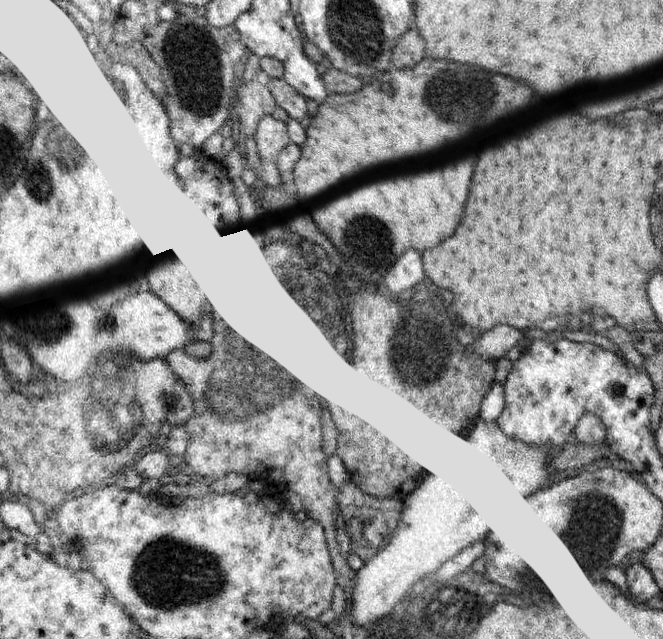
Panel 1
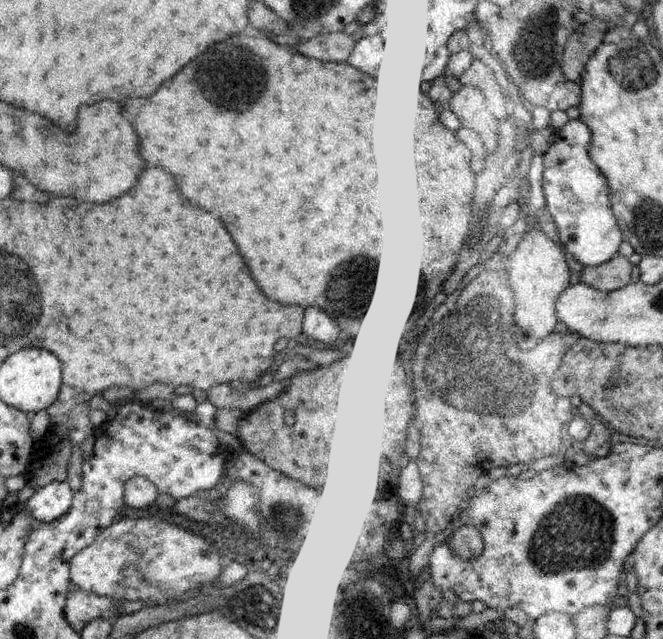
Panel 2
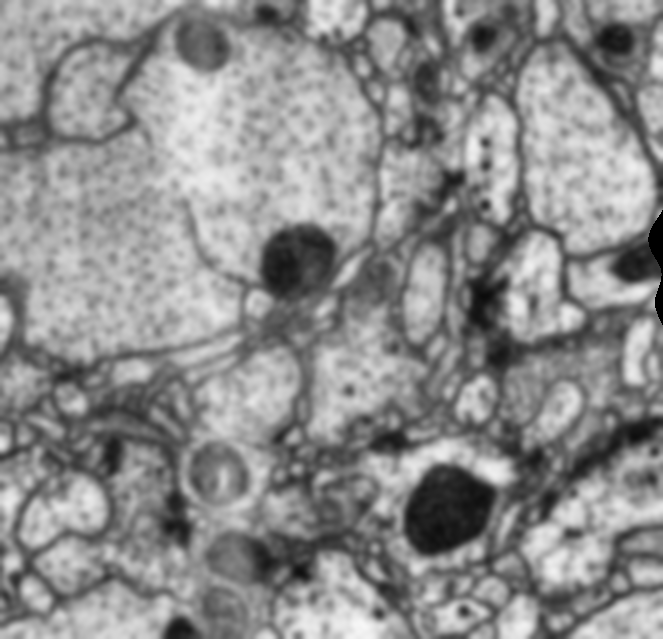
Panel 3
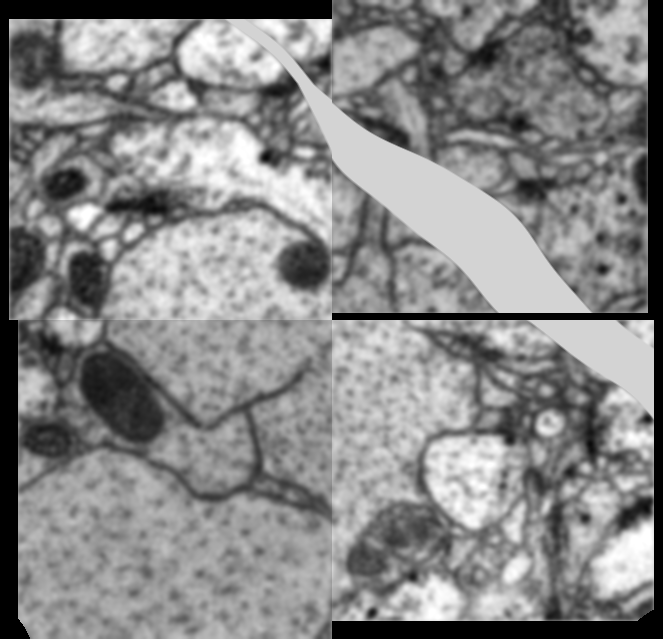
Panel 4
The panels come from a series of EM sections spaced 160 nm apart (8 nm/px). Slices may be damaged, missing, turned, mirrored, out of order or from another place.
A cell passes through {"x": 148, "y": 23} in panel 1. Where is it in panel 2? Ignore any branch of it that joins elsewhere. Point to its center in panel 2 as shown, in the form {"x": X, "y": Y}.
{"x": 529, "y": 36}

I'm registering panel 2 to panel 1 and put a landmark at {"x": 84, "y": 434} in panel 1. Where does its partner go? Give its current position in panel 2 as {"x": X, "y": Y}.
{"x": 648, "y": 386}

